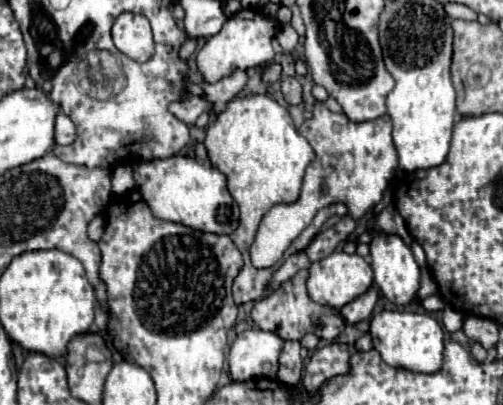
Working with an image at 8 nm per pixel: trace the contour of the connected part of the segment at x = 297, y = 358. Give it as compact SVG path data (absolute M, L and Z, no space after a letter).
M286 341L284 352L280 354L280 368L278 368L278 380L282 384L288 384L288 386L298 384L303 369L301 349L300 341Z

